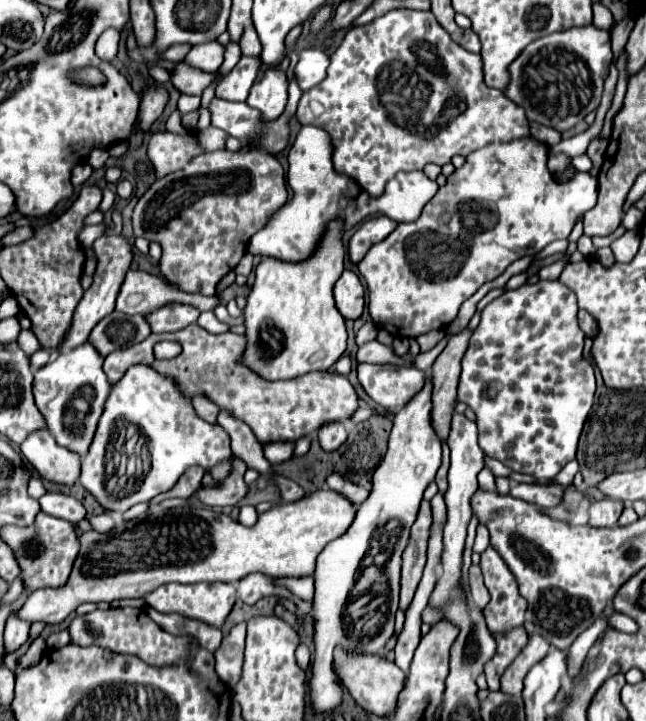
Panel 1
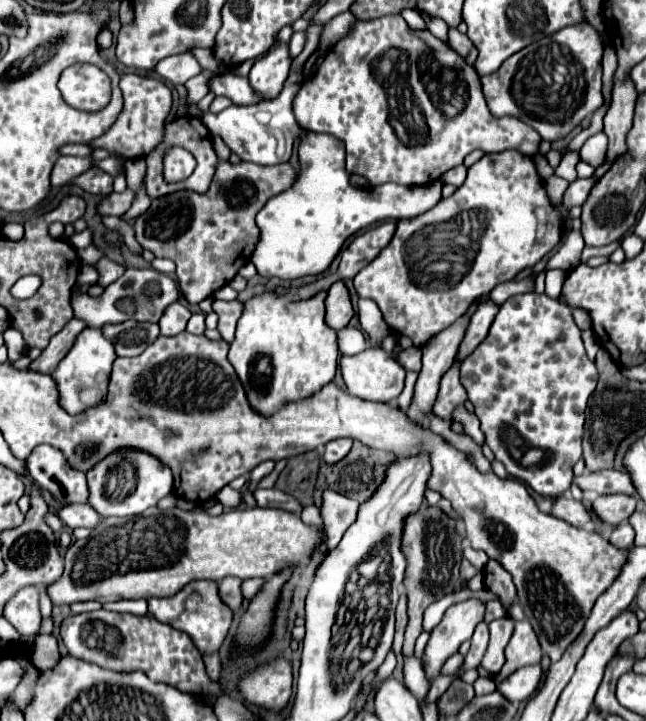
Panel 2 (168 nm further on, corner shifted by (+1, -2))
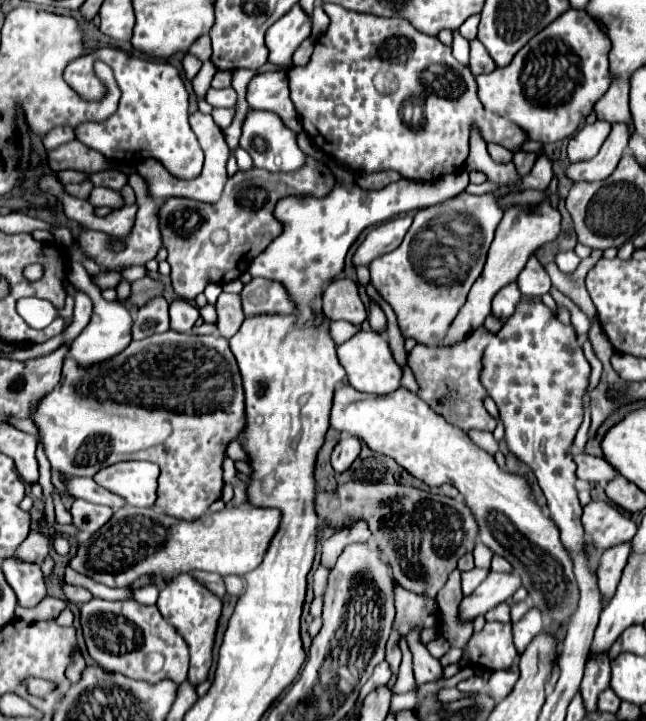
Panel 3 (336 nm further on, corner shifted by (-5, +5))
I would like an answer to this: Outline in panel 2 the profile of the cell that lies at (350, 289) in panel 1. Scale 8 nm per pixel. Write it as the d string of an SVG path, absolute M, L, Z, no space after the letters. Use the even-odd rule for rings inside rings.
M338 281L328 289L326 295L326 325L338 331L346 327L352 317L354 317L354 309L350 303L348 289L342 281Z

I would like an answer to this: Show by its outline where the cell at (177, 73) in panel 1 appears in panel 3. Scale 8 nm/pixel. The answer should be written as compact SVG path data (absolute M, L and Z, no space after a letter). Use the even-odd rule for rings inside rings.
M262 72L256 74L248 88L246 100L254 110L272 110L288 122L288 128L300 130L296 108L288 96L288 78L284 72Z

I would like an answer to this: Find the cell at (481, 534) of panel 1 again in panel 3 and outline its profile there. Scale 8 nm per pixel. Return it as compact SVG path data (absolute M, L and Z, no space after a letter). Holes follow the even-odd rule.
M482 542L476 544L474 548L474 560L476 560L476 566L478 568L490 568L490 560L492 560L492 550L488 550L488 546L484 546Z

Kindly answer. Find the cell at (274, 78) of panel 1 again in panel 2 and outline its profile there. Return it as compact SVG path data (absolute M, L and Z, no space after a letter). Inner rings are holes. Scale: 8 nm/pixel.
M274 35L274 45L270 51L258 59L252 69L250 69L250 85L264 97L264 99L274 99L280 91L284 81L288 79L290 73L290 51L288 43L282 43L278 35Z

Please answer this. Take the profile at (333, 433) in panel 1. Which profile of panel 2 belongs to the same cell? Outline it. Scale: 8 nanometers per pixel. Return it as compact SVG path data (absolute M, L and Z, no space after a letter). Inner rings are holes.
M336 439L336 441L330 441L326 447L324 447L324 461L328 465L334 465L338 461L342 461L342 457L346 457L346 453L350 453L352 449L352 441L350 439Z

